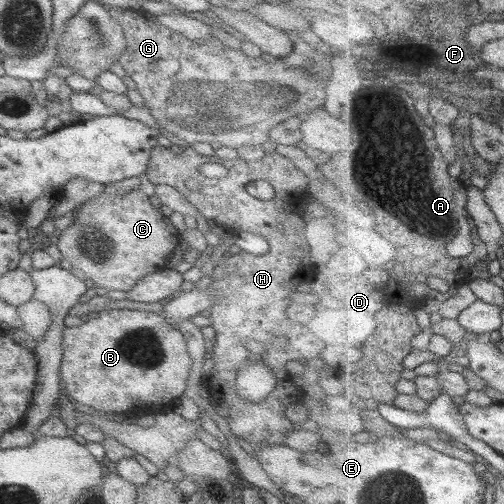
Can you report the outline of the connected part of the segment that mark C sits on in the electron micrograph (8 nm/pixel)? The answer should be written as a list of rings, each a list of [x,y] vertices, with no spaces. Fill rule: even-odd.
[[[105,188],[99,196],[83,202],[72,210],[72,221],[60,231],[56,241],[64,264],[81,275],[93,287],[127,292],[141,278],[166,268],[168,256],[178,247],[180,235],[159,209],[151,206],[148,195],[135,189],[123,196],[115,196]]]

